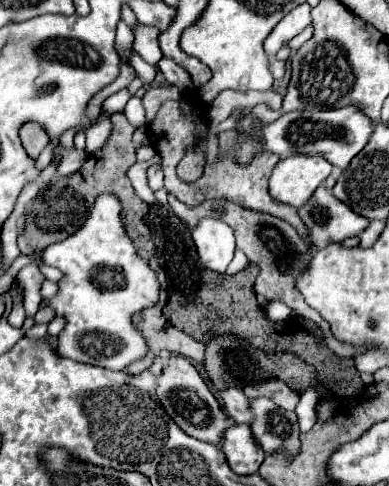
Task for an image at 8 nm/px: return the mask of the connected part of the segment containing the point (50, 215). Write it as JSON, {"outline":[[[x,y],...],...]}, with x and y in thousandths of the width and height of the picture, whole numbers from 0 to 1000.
{"outline":[[[296,233],[285,241],[285,249],[290,249],[290,274],[280,282],[280,294],[265,307],[234,315],[229,327],[219,331],[219,340],[198,356],[188,356],[183,364],[136,372],[121,393],[105,393],[85,409],[80,430],[59,447],[64,451],[64,471],[49,484],[49,496],[44,496],[49,512],[54,512],[59,525],[105,521],[121,504],[136,504],[136,500],[152,500],[152,496],[172,492],[183,479],[193,479],[213,463],[244,405],[260,401],[260,397],[290,397],[290,401],[306,405],[306,414],[316,422],[316,455],[326,463],[326,475],[332,475],[337,492],[347,496],[347,504],[357,512],[357,525],[388,525],[383,541],[414,566],[414,582],[424,582],[424,562],[419,562],[419,553],[409,545],[409,529],[398,521],[398,500],[388,492],[388,471],[373,459],[373,442],[383,438],[383,422],[347,401],[347,393],[342,393],[326,364],[326,350],[350,333],[350,302],[360,302],[378,282],[378,267],[357,263],[347,270],[347,263],[326,249],[326,241],[316,233]]]}

